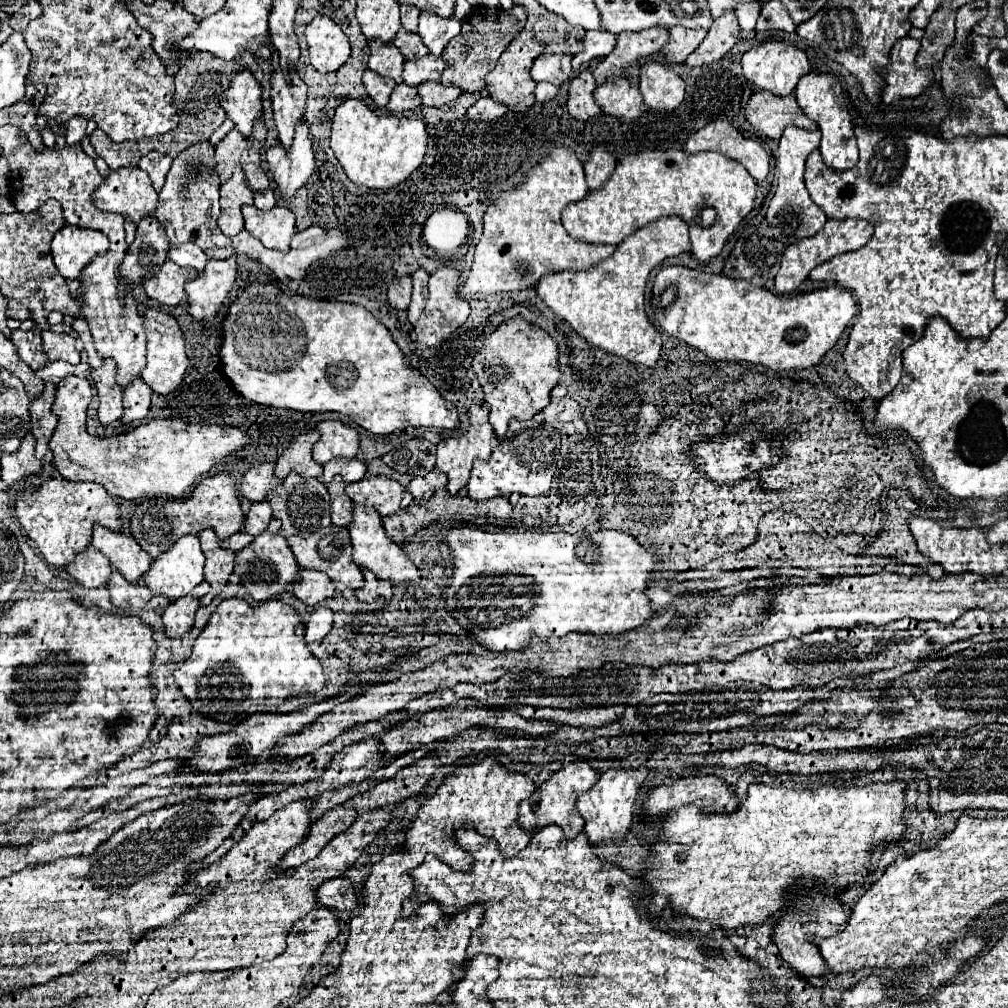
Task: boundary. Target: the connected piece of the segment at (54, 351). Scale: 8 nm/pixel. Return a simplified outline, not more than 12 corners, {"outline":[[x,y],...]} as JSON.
{"outline":[[42,332],[49,362],[80,362],[70,334]]}

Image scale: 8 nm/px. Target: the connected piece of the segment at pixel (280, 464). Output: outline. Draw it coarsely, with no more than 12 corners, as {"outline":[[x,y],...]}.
{"outline":[[318,430],[296,436],[276,460],[274,474],[318,478],[322,466],[312,460]]}

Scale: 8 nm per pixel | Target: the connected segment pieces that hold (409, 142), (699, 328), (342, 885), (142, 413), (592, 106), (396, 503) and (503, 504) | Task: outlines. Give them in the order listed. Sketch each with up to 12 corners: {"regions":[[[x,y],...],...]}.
{"regions":[[[336,108],[330,146],[356,186],[388,190],[422,164],[418,118]],[[664,266],[656,322],[714,360],[810,368],[856,314],[850,290],[776,296]],[[344,878],[326,880],[316,890],[318,906],[352,908],[354,890]],[[140,376],[122,390],[122,420],[146,418],[152,398]],[[582,70],[570,82],[570,116],[590,120],[602,112],[594,102],[594,76]],[[386,476],[346,484],[352,502],[390,516],[412,494]],[[508,498],[484,502],[484,516],[508,518],[512,506]]]}

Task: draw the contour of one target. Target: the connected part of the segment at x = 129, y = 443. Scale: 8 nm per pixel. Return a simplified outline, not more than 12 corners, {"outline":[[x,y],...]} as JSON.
{"outline":[[66,376],[48,446],[62,478],[116,498],[184,498],[248,442],[234,426],[150,420],[86,432],[92,386]]}

